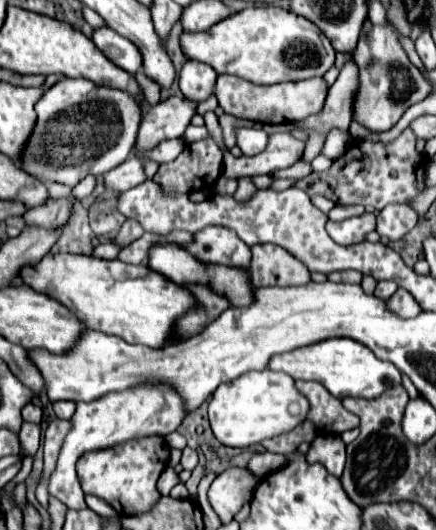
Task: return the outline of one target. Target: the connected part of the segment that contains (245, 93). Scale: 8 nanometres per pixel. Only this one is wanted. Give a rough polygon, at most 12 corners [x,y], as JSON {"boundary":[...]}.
{"boundary":[[219,75],[225,113],[277,125],[323,107],[321,77],[255,85]]}

